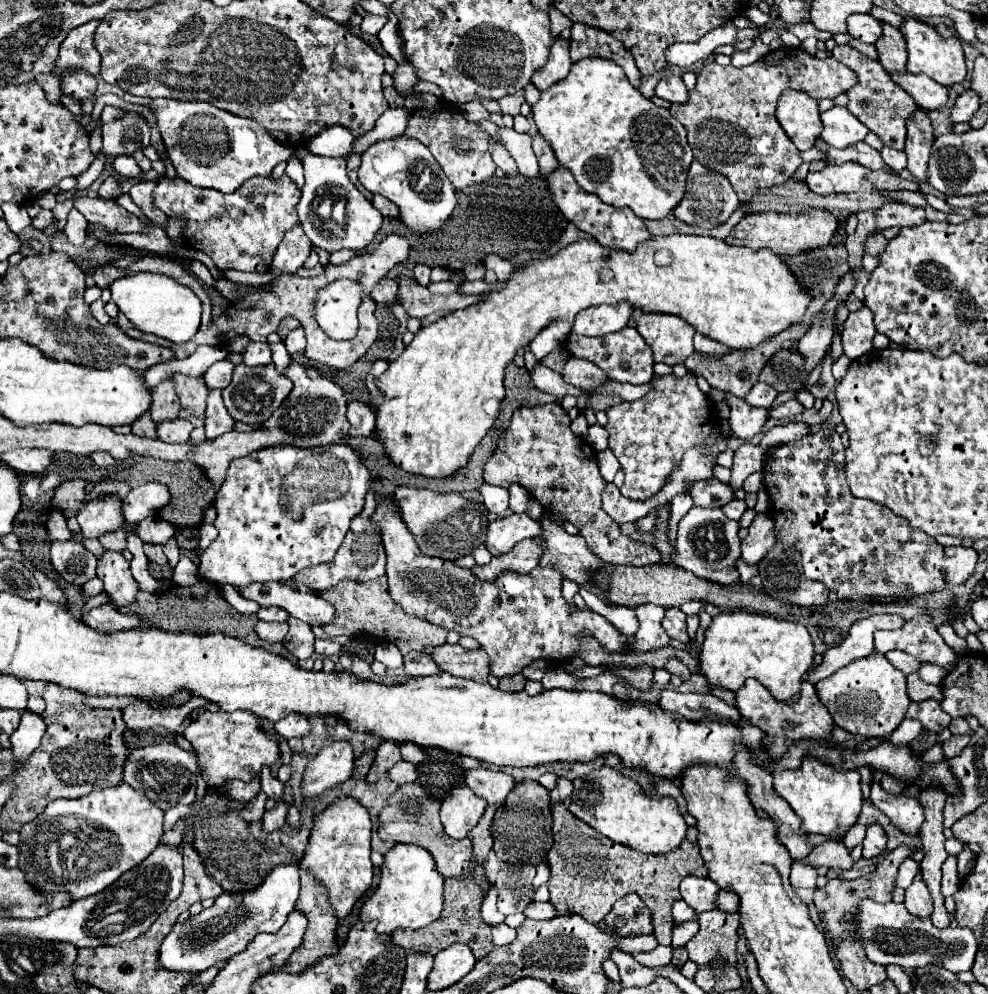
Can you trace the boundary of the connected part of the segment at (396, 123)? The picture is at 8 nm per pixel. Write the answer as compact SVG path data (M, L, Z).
M388 108L386 114L382 114L378 118L376 126L368 134L364 134L362 138L358 138L354 142L350 154L366 152L374 142L384 142L388 138L402 136L406 124L408 124L408 110L406 108Z

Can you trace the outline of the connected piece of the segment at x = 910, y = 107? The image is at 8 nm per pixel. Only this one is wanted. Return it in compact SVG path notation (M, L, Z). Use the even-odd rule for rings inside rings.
M836 46L832 50L832 56L846 64L850 70L856 72L858 82L846 92L848 96L848 112L854 114L864 126L868 126L870 132L874 132L884 146L890 146L894 150L904 150L904 142L906 142L906 120L910 120L918 106L912 100L910 94L906 94L904 90L900 90L900 86L896 86L890 78L888 72L880 66L878 60L872 60L868 56L864 56L862 52L858 52L852 46Z

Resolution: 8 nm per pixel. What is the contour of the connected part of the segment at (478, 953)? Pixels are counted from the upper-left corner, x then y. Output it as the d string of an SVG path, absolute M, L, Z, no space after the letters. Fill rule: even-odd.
M464 874L460 878L446 878L444 880L444 908L442 914L436 922L416 930L416 932L408 932L408 930L400 930L400 934L392 936L394 942L400 942L400 946L404 946L406 954L430 954L436 956L440 950L448 948L454 942L466 944L474 958L480 960L484 958L492 948L492 926L486 924L480 916L480 904L484 894L488 892L490 882L488 876L484 876L482 880L476 880L474 874Z

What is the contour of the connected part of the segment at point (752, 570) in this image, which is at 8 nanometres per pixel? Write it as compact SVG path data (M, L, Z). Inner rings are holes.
M738 558L738 560L736 560L736 570L738 570L738 574L740 574L740 580L742 580L744 584L748 584L748 582L750 582L750 578L752 578L754 574L758 574L756 566L750 566L750 564L746 564L742 558Z

